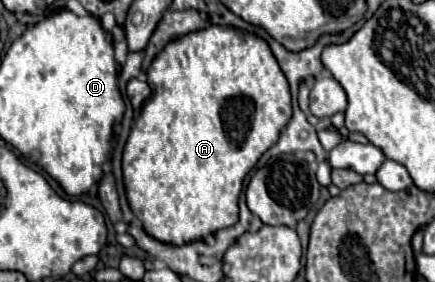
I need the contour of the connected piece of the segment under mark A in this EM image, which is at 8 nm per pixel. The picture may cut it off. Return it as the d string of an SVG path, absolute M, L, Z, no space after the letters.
M208 26L190 34L184 34L180 38L170 40L162 52L156 54L156 58L152 60L148 72L148 86L152 88L152 96L146 100L140 118L134 122L132 132L126 140L124 146L124 156L122 156L122 170L124 170L124 184L126 184L126 194L128 194L128 202L130 208L134 212L134 216L142 222L144 230L158 238L160 242L174 242L174 244L182 244L182 242L192 242L198 240L206 234L212 234L220 228L232 226L234 222L238 222L238 194L242 190L242 182L246 178L246 174L256 166L256 162L260 160L260 156L278 142L280 130L288 124L288 120L292 118L292 106L290 106L290 88L286 82L286 76L282 74L270 46L266 40L252 36L250 32L238 32L236 28L230 26Z

